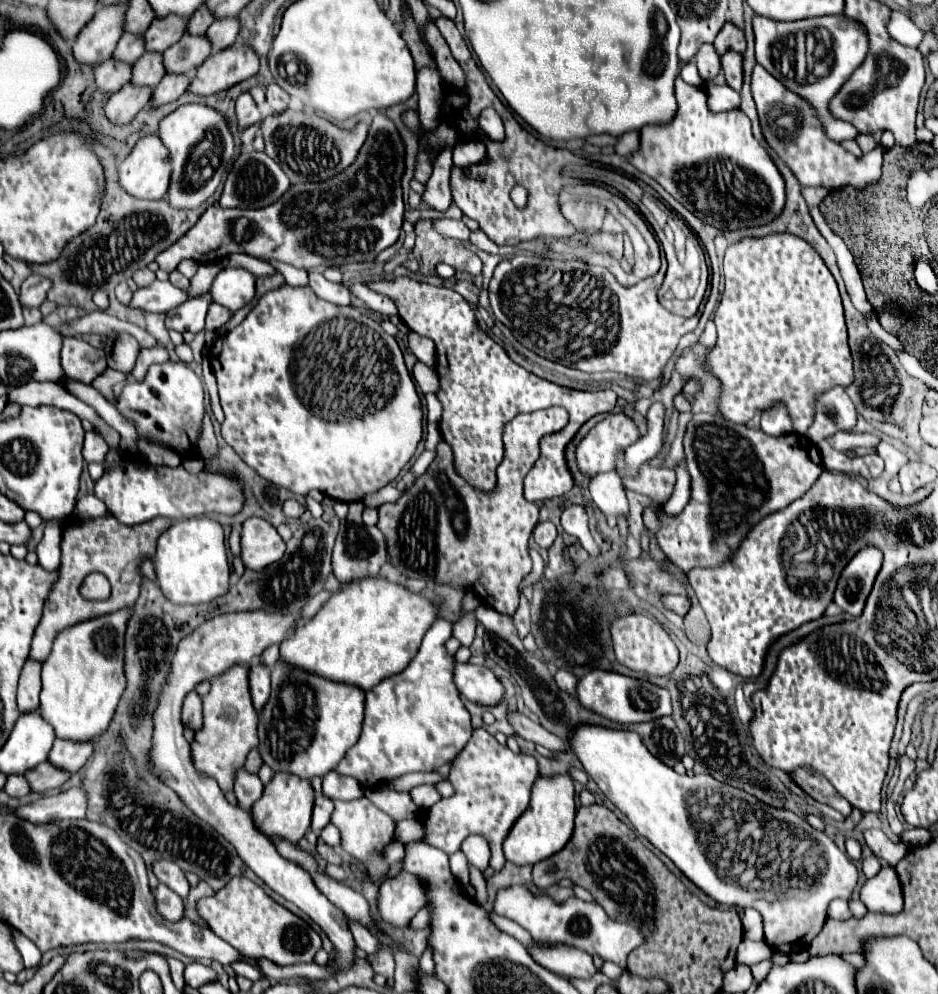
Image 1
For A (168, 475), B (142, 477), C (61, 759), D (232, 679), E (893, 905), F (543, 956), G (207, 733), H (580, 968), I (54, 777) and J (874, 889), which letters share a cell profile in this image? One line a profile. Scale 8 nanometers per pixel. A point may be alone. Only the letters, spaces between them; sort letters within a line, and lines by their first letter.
A B
C
D G
E J
F H
I

